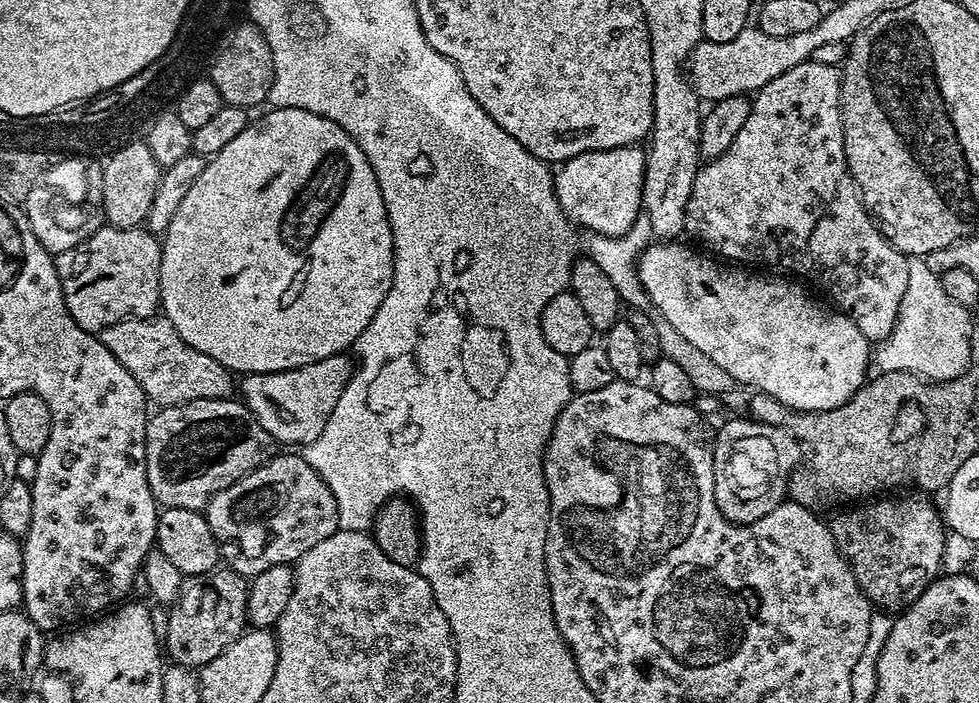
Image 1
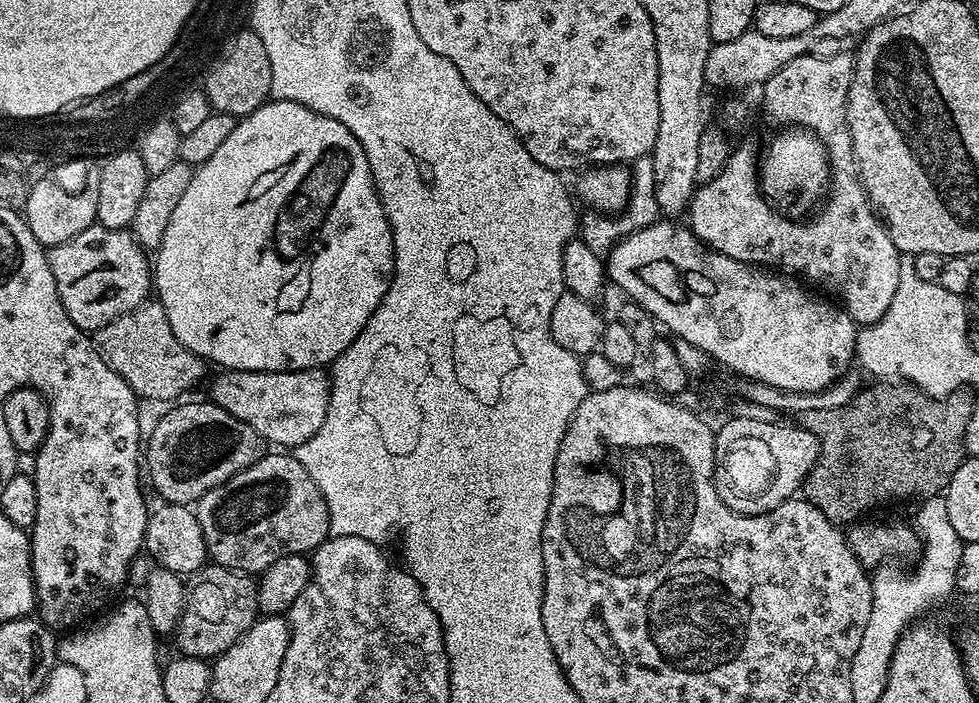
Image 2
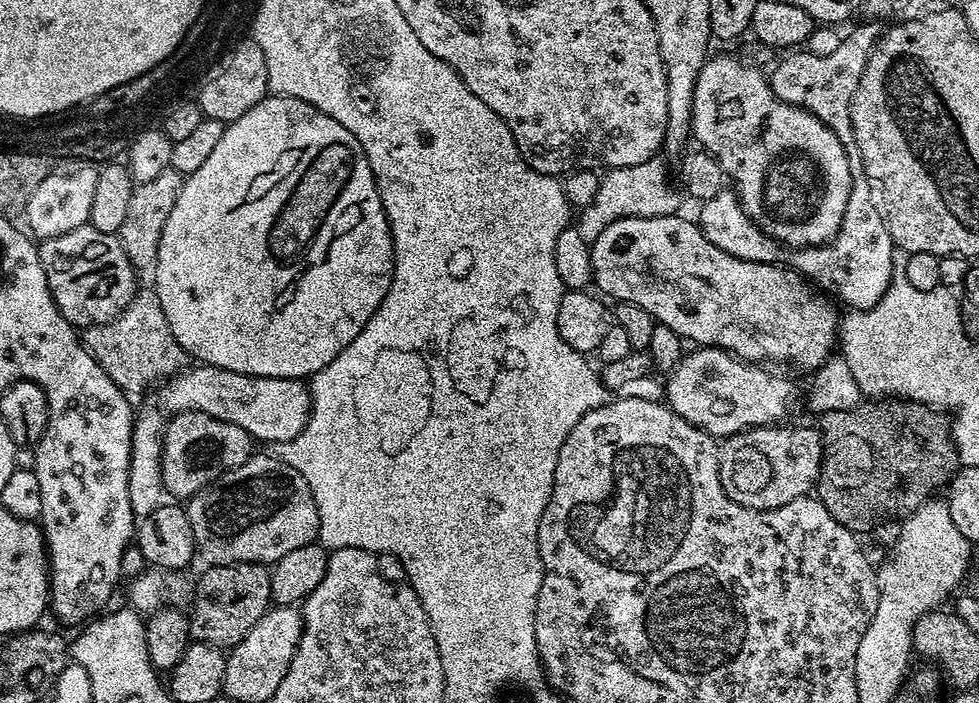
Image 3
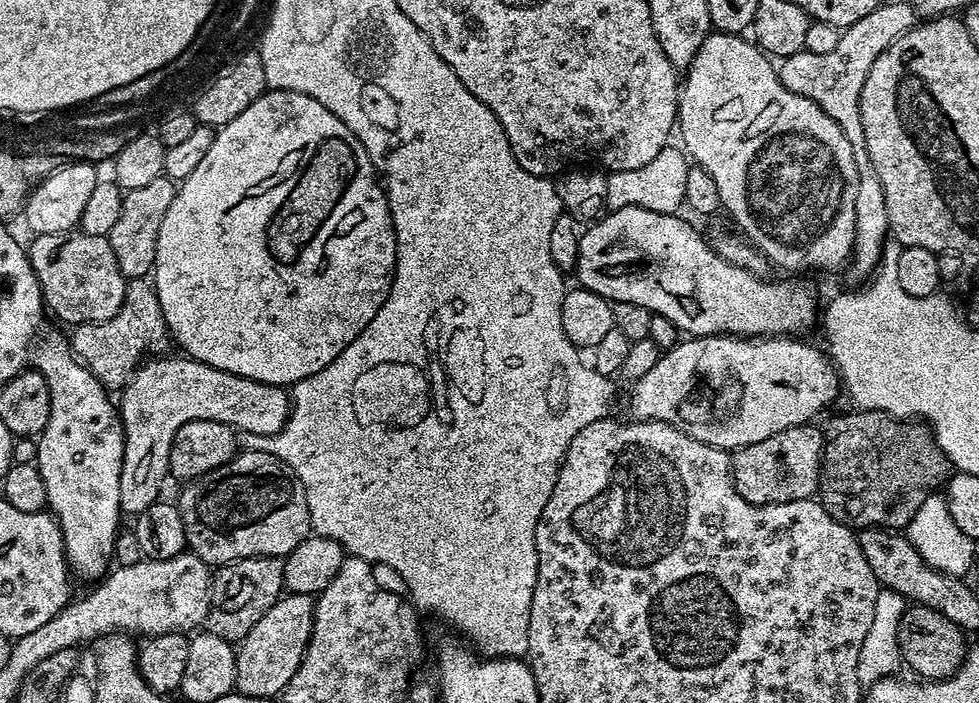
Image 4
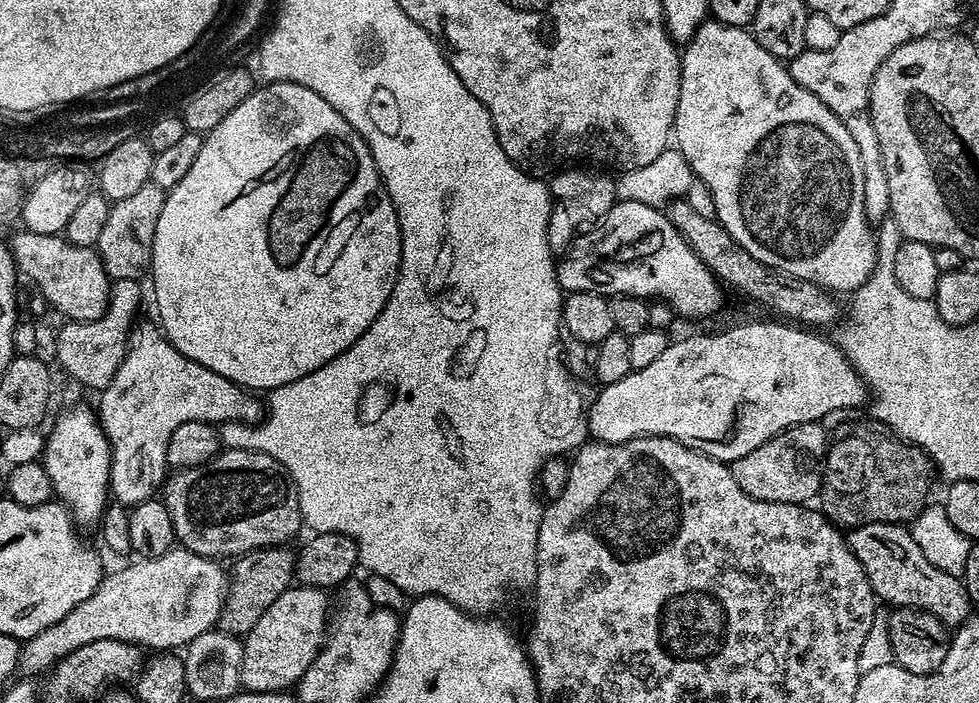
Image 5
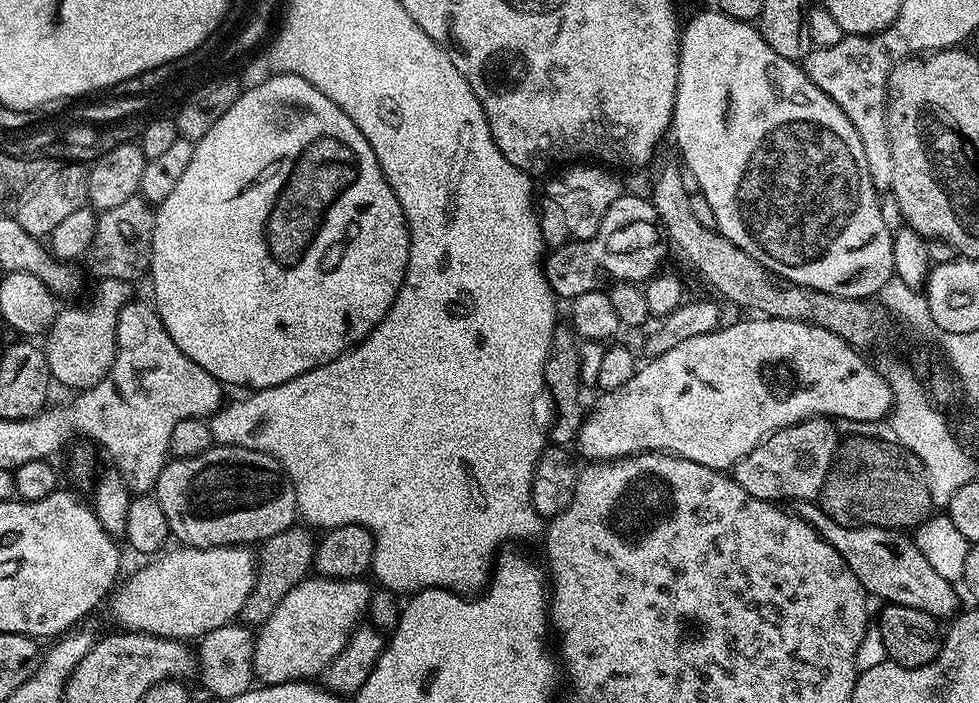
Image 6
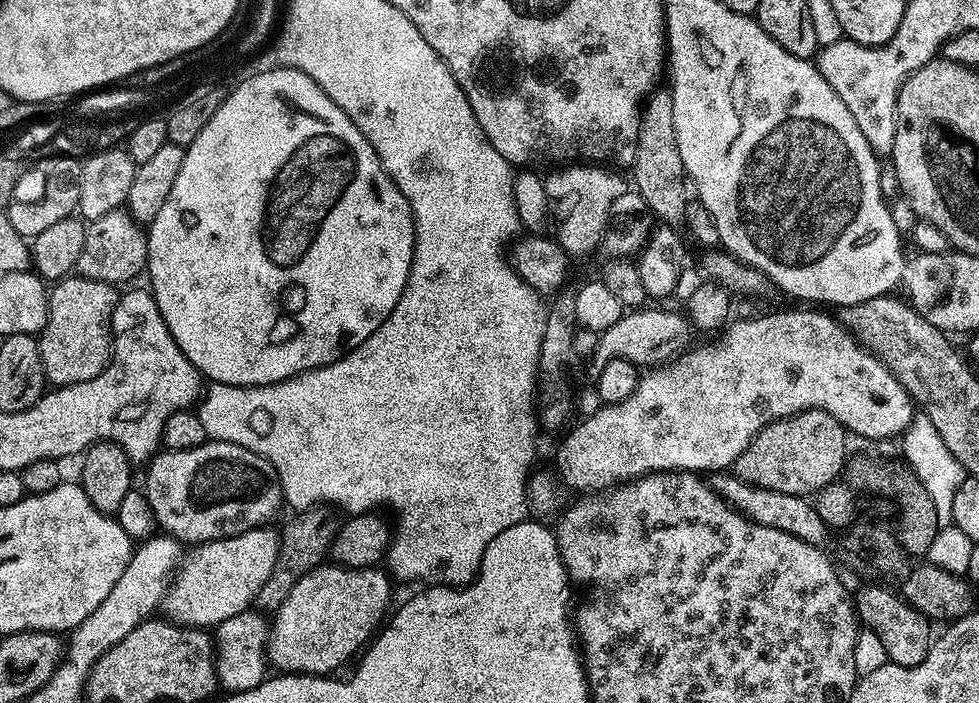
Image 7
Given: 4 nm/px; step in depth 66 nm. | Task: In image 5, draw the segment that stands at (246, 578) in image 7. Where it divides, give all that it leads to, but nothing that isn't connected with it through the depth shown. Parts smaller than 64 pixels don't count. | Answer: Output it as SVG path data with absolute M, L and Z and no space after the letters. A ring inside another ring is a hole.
M174 546L158 558L140 558L135 562L117 572L109 571L86 602L78 602L66 618L23 641L19 671L28 678L35 677L35 672L47 673L78 646L99 640L121 640L139 644L144 650L180 650L198 634L217 627L229 577L213 557Z

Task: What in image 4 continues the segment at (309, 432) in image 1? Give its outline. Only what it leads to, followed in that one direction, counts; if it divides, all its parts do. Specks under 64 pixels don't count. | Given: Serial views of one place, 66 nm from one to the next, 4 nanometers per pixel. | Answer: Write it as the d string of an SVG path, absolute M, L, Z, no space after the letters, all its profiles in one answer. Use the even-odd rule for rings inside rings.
M160 354L155 358L143 361L132 372L132 377L119 393L118 415L123 428L124 453L122 454L122 474L118 482L120 495L120 511L124 514L135 514L146 510L146 506L157 503L161 499L160 491L164 488L164 479L169 479L168 448L172 444L174 434L186 422L205 420L206 422L222 422L229 424L241 433L249 432L255 436L272 436L288 421L290 396L279 384L267 384L250 378L242 378L238 374L230 374L226 370L218 370L214 366L206 366L202 362L185 358L183 355L168 356Z

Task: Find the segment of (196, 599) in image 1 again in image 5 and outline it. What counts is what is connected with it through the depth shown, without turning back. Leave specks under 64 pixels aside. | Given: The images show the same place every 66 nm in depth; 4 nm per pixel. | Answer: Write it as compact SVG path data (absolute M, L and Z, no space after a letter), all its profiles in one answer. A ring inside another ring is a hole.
M288 546L259 548L235 557L236 564L230 568L228 594L224 597L224 605L220 611L218 628L221 632L229 632L231 636L243 637L266 614L266 610L288 588L293 587L296 574L296 552Z

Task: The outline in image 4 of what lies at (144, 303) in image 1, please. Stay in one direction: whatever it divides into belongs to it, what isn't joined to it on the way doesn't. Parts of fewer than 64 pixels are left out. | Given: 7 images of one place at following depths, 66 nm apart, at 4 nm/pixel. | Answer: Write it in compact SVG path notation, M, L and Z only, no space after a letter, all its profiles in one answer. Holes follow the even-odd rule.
M79 230L62 234L42 234L31 237L32 245L27 245L28 261L40 283L40 293L44 295L44 307L68 326L78 324L100 324L114 318L124 301L126 278L114 258L114 252L107 236L91 236Z

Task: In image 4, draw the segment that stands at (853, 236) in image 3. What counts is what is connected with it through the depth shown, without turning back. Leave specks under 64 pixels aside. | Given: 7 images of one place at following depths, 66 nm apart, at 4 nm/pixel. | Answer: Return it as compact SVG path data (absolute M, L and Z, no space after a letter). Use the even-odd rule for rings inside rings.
M882 2L877 8L870 10L866 18L843 29L838 46L830 50L830 54L810 54L802 51L793 56L783 57L778 64L782 86L786 86L786 90L794 90L794 94L802 94L802 98L810 98L810 102L814 102L822 111L830 114L830 118L838 122L842 134L846 134L850 150L854 150L854 162L858 166L858 202L854 202L856 237L852 243L850 263L846 268L846 273L848 272L852 280L867 281L875 273L880 266L880 259L884 256L886 241L890 236L886 194L882 194L882 182L878 182L874 174L874 166L866 150L866 138L862 134L860 113L862 86L866 86L866 74L870 74L870 66L874 66L878 54L886 51L893 40L916 27L917 23L918 13L911 3Z

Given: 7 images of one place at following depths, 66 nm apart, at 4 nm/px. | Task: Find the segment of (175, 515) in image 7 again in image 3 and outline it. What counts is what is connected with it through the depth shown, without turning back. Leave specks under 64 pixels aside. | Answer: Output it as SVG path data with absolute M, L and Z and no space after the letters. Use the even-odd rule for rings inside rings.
M254 454L233 472L222 474L213 484L187 497L186 511L199 559L208 566L271 566L282 554L317 543L320 534L318 506L306 478L274 454Z

